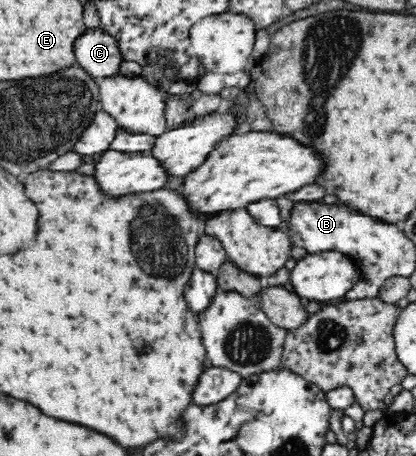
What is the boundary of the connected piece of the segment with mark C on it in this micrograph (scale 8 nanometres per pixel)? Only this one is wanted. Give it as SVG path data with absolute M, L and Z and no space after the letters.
M102 28L89 29L74 44L78 63L91 78L120 76L124 63L121 41Z

